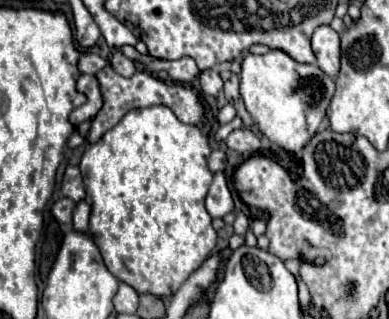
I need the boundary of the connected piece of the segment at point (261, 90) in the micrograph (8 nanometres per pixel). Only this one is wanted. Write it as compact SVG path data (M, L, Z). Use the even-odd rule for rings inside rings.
M270 50L264 56L248 54L244 58L240 94L258 130L280 148L298 152L316 134L334 96L334 82L316 64L298 64L282 50Z

